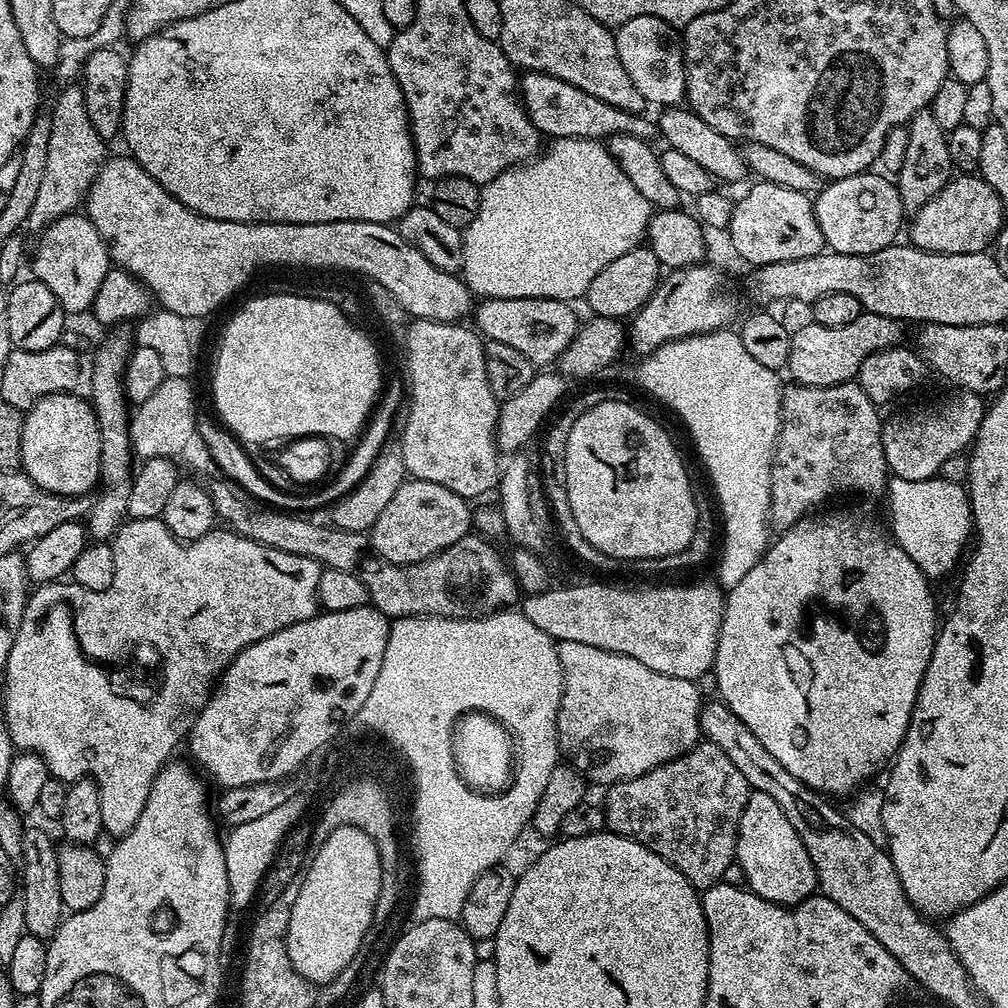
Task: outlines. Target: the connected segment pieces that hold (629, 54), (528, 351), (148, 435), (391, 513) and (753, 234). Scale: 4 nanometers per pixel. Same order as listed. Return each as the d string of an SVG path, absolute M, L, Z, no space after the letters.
M642 14L638 18L630 18L630 22L619 24L614 35L618 58L622 58L622 66L626 66L630 82L634 82L634 87L645 102L659 106L680 106L685 103L684 50L677 25L667 24L657 16Z
M484 298L475 305L474 328L481 337L514 346L533 366L552 366L576 337L578 319L571 303L554 298Z
M167 377L150 394L150 398L135 405L130 416L130 438L132 439L132 451L137 457L149 460L150 458L179 457L179 452L188 448L188 443L196 436L196 396L192 393L189 381L182 377Z
M405 479L404 485L390 498L390 502L378 514L378 522L370 530L370 548L379 559L388 560L392 564L413 564L424 562L432 556L437 556L442 550L454 546L458 538L469 535L473 527L473 509L468 509L469 501L463 496L454 494L454 490L446 490L446 486L438 486L438 482Z
M764 180L754 184L741 200L737 199L733 203L732 217L726 229L733 250L748 266L790 262L825 251L826 245L816 217L816 205L809 193Z

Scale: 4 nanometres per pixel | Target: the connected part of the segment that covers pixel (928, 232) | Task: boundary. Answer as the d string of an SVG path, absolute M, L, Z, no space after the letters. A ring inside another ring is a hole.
M960 174L948 181L926 206L911 217L914 248L938 254L974 254L993 247L994 241L1006 224L1006 213L994 190L978 174Z

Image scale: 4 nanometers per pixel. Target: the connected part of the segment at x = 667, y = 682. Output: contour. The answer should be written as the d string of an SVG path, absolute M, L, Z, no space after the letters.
M562 641L557 643L558 662L562 662L562 698L558 706L558 722L556 723L556 740L560 744L563 759L571 764L581 776L592 780L601 786L617 784L620 780L629 780L635 776L646 774L654 770L659 764L670 762L678 758L683 752L689 752L695 744L701 743L700 734L700 709L702 699L695 683L686 678L666 677L649 667L642 665L632 657L623 656L620 653L611 653L610 650L598 649L597 646L588 646L585 643L574 641Z

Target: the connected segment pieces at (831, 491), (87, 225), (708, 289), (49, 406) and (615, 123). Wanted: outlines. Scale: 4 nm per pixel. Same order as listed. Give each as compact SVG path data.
M849 382L834 386L806 386L789 383L780 393L780 433L772 452L772 501L768 522L773 533L785 532L797 520L809 515L811 508L827 502L831 496L843 492L861 492L876 496L885 491L890 479L886 454L883 453L881 409L862 390L859 383Z
M69 214L49 224L39 233L38 240L40 245L36 253L30 256L31 275L45 284L54 298L58 298L65 313L87 313L110 267L108 246L98 230L88 221L87 215Z
M701 262L695 268L669 271L661 279L653 296L631 317L626 340L630 348L637 352L637 357L649 356L655 348L671 340L718 332L731 325L728 323L736 316L736 300L732 297L723 274L706 265L707 263Z
M72 392L43 396L23 413L20 468L40 488L55 495L91 493L100 479L100 431L87 399Z
M524 72L518 80L518 91L530 122L534 122L536 129L548 138L582 138L600 142L609 136L630 134L651 141L658 132L657 125L653 121L651 124L647 115L618 110L602 102L602 98L594 98L594 94L586 94L586 90L578 90L578 86L570 86L570 82L562 82L562 78L550 74Z

